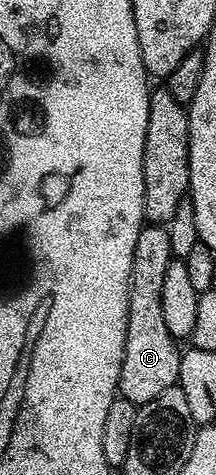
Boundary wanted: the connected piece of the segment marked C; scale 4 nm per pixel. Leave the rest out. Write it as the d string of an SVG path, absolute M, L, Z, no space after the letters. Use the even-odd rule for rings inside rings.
M148 223L137 234L137 246L133 250L127 333L118 390L118 395L137 406L153 402L157 394L176 387L179 382L181 348L165 327L165 317L161 311L161 284L165 282L165 270L169 270L172 259L168 229L161 224Z

